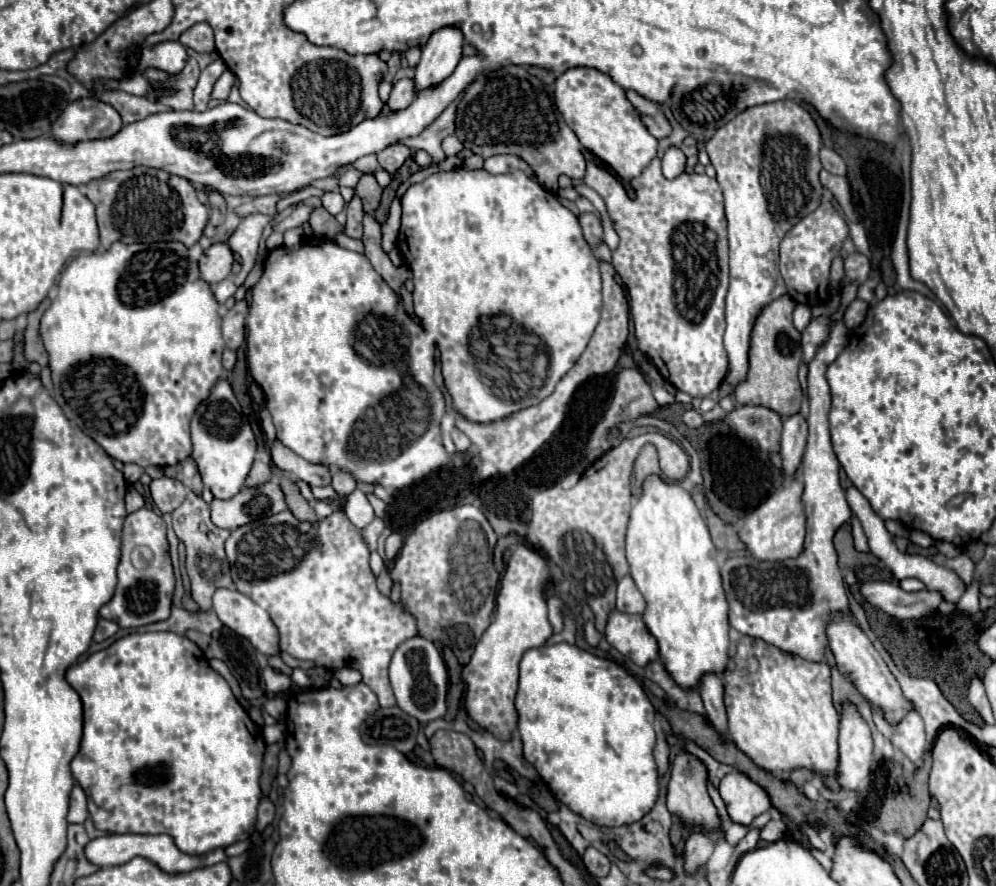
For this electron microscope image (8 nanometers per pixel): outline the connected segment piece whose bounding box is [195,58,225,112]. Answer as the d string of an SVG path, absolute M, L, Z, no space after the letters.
M219 58L215 62L211 62L199 76L199 82L195 86L195 110L203 112L207 110L207 102L211 98L211 90L213 90L213 84L217 82L217 78L225 72L225 62Z

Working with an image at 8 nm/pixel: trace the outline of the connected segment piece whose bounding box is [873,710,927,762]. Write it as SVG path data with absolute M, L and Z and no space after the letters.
M873 710L873 722L875 726L893 742L895 750L903 756L911 758L913 762L919 762L923 754L927 752L927 740L925 740L925 726L923 718L917 712L909 712L901 724L891 726L883 718L881 712Z

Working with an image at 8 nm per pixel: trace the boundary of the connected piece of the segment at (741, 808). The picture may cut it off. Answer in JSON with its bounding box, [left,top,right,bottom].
[719,770,771,826]

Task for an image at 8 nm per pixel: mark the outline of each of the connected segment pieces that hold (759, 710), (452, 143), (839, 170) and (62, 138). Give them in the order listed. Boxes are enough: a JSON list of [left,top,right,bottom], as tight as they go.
[[725,636,839,792],[441,136,463,156],[819,146,847,176],[53,96,123,144]]

